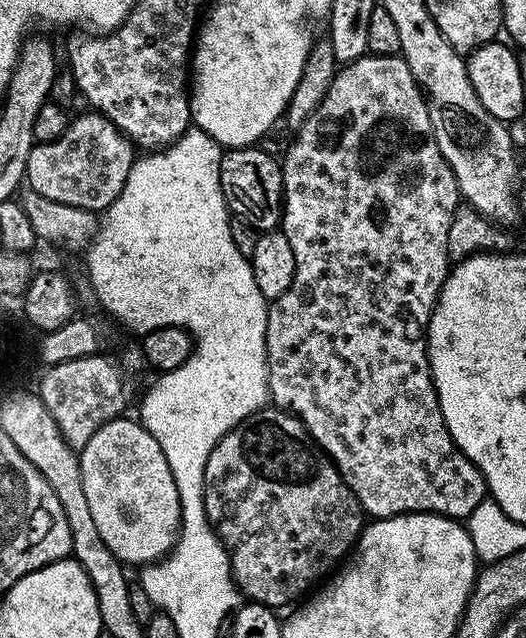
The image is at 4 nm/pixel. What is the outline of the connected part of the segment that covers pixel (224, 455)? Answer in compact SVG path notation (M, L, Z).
M274 407L258 409L246 417L209 451L209 463L205 463L205 515L227 547L231 575L240 594L272 607L298 602L314 581L322 582L354 550L365 528L361 503L349 491L331 456L311 438L302 421L286 409Z

